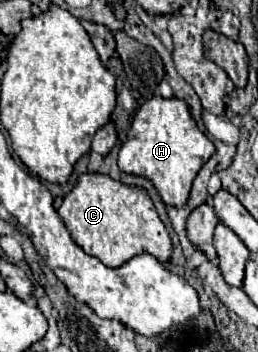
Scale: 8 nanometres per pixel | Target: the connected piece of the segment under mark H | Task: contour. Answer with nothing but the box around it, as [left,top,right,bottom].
[119,96,213,208]

